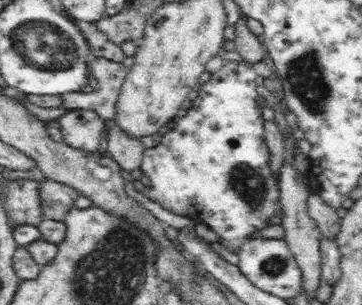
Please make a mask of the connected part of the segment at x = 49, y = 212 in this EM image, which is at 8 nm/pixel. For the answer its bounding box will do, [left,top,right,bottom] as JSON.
[37,178,79,222]

